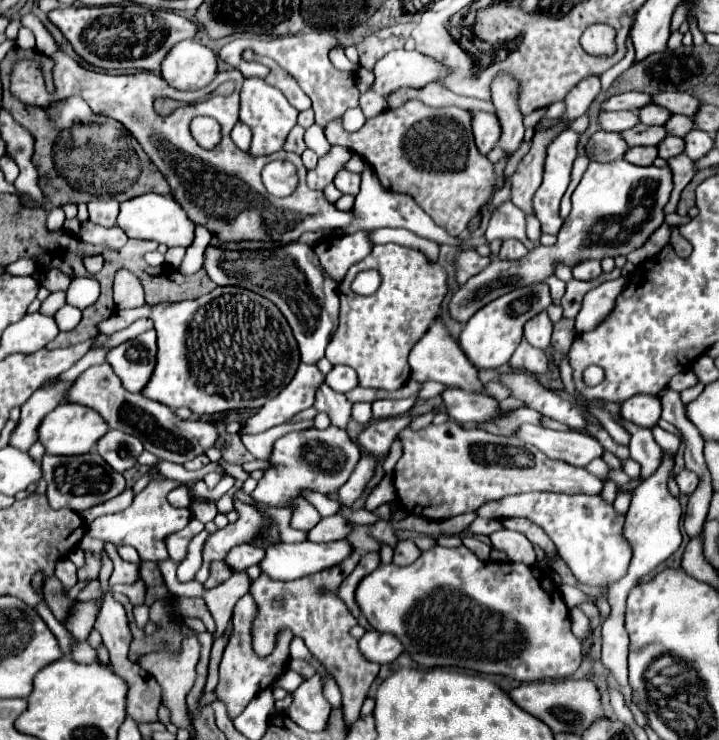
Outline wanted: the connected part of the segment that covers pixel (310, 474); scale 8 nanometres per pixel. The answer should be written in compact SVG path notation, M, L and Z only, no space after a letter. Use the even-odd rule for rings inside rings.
M328 427L324 431L320 429L306 429L306 431L294 431L278 439L270 453L270 469L264 471L264 475L258 481L258 487L250 493L250 497L260 503L256 509L260 515L270 519L270 515L262 509L262 505L268 507L284 507L294 509L292 501L296 497L302 497L304 491L318 491L318 493L336 493L354 471L354 465L358 463L358 445L348 437L346 431L338 427Z

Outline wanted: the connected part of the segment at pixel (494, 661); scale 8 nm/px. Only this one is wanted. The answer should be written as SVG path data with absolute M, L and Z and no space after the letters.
M464 545L458 549L448 547L434 547L430 551L424 551L412 565L398 567L394 563L380 565L376 571L366 575L356 589L356 603L362 611L362 615L368 619L368 623L376 631L390 631L398 639L402 639L402 645L406 647L406 653L420 665L420 667L460 667L476 673L490 673L490 675L506 675L516 681L544 681L544 679L562 679L570 677L582 663L582 643L574 637L570 631L570 615L568 607L562 601L560 587L554 583L554 579L548 575L548 571L540 569L538 565L524 565L524 563L494 563L494 561L480 561L470 549Z

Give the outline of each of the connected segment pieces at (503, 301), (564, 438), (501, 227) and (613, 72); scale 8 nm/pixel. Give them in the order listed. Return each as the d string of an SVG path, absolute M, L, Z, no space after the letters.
M546 283L522 287L518 291L510 291L508 295L502 295L494 299L492 303L484 305L480 311L476 311L462 327L462 333L458 337L462 351L466 353L468 361L478 369L498 369L506 365L514 353L514 349L522 341L524 323L534 317L536 313L544 311L552 303L550 289Z
M522 423L516 429L516 437L538 447L550 459L564 461L574 467L586 467L592 459L602 457L604 453L602 445L594 437L586 437L582 433L552 431L532 423Z
M510 201L492 213L490 225L486 229L488 243L492 243L494 239L508 239L508 237L520 239L529 251L535 246L526 236L526 213L520 211Z
M628 39L628 53L626 53L626 59L622 59L620 63L616 63L612 69L608 69L608 71L600 77L600 81L602 81L602 91L608 91L608 89L610 89L610 85L632 65L632 59L634 59L634 47L630 45L630 39Z

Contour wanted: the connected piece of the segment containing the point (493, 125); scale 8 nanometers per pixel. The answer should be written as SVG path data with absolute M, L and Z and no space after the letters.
M474 113L472 129L478 151L482 151L482 155L488 155L496 147L501 135L501 126L496 113Z

